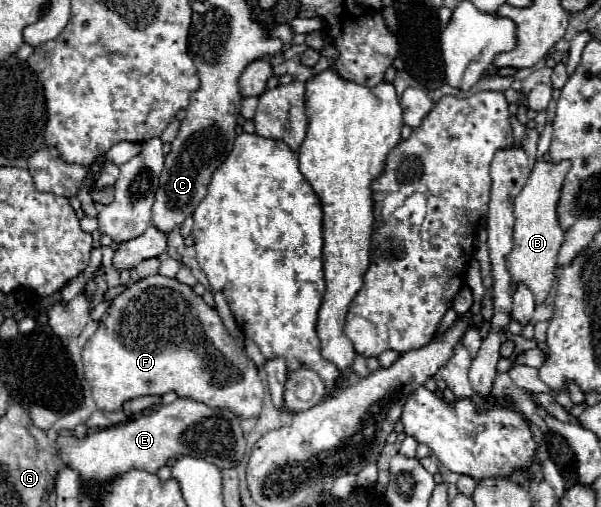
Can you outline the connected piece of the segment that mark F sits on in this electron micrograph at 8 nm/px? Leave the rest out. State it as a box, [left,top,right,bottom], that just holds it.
[83,274,265,418]

